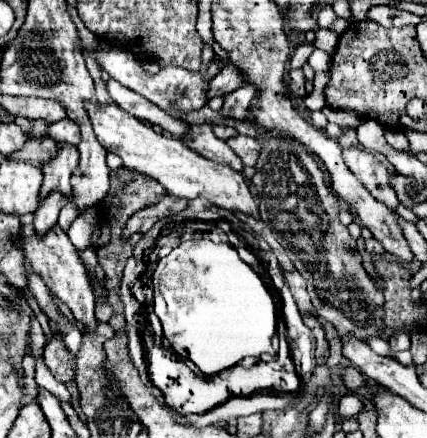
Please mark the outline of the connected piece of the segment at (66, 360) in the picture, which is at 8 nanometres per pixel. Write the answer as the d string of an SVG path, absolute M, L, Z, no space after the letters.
M57 337L49 339L49 343L45 345L43 361L49 367L49 371L55 375L57 381L71 383L75 379L73 357L71 357L71 353L67 351L67 347L65 347L65 343L61 339L57 339Z

